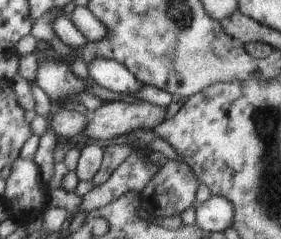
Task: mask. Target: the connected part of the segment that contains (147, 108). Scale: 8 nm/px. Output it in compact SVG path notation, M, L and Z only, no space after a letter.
M142 101L140 104L105 102L92 114L84 134L90 139L112 139L133 129L156 129L164 119L167 107Z

